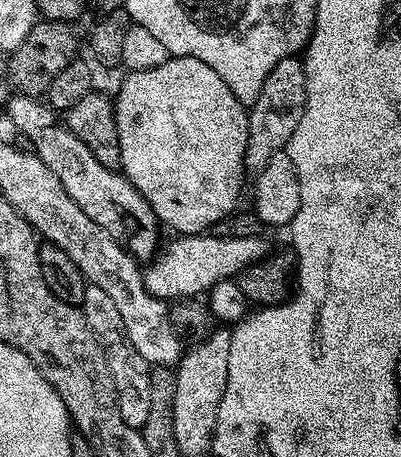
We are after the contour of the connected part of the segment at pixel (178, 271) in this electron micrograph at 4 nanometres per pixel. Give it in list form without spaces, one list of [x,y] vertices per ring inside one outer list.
[[[202,233],[200,235],[173,237],[173,240],[171,240],[166,247],[164,244],[164,246],[158,250],[148,266],[144,268],[145,288],[147,288],[156,299],[166,301],[197,297],[202,293],[208,292],[217,282],[236,280],[240,271],[247,269],[251,265],[255,265],[260,259],[270,254],[270,251],[271,246],[269,247],[268,241],[261,235],[256,235],[255,237],[215,237],[212,233]]]

